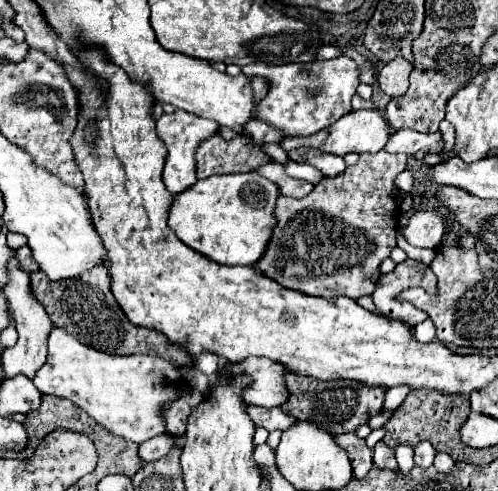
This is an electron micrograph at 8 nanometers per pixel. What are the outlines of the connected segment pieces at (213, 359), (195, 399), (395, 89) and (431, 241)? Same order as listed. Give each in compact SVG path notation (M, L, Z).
M202 353L200 357L192 357L192 361L196 363L196 369L200 369L206 375L212 375L218 371L218 357L214 353Z
M192 387L182 389L182 395L178 395L178 399L174 403L166 405L166 411L164 411L166 433L174 435L174 437L182 437L186 431L186 421L188 421L190 411L194 407L198 407L202 399L204 399L202 393L194 391Z
M392 59L384 65L384 69L378 73L378 85L380 89L390 97L400 97L408 89L412 63L406 59Z
M418 211L410 217L404 237L414 247L436 249L444 235L444 219L436 211Z

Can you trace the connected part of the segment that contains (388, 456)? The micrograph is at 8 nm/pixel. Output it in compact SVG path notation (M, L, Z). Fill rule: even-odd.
M376 443L374 447L374 465L382 467L382 469L392 469L398 471L398 463L394 459L394 449L386 447L386 443Z

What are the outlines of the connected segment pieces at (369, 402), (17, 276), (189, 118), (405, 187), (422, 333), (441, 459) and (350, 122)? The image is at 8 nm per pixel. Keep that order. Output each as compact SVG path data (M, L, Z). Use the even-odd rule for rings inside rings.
M294 373L286 375L286 387L290 391L290 399L282 405L284 413L292 413L294 419L312 421L332 435L352 433L360 425L368 423L374 415L382 413L384 409L384 395L386 389L382 387L366 387L364 383L352 379L336 379L336 381L320 381L310 377L300 377Z
M16 257L8 263L8 273L10 273L10 283L4 289L4 295L14 311L16 319L16 329L18 329L18 343L12 349L6 349L2 353L2 365L8 377L14 375L26 375L28 379L34 379L36 371L46 363L46 337L52 329L50 317L44 311L44 307L36 301L36 297L30 293L30 275L18 267Z
M174 111L174 113L168 113L168 115L162 115L156 123L156 131L158 131L158 137L166 143L166 149L168 149L168 157L166 157L166 165L164 165L164 183L166 183L166 189L172 193L172 195L178 195L182 191L186 191L188 187L192 187L198 179L196 179L196 149L198 145L208 139L210 135L214 135L218 131L218 123L210 121L210 119L198 119L198 115L192 115L192 113L186 113L186 111Z
M406 169L402 171L398 177L396 177L396 187L402 191L402 193L410 193L412 191L412 185L414 185L414 177L412 173Z
M426 319L422 325L416 325L414 327L414 335L416 335L416 339L422 343L428 343L428 341L434 341L434 337L436 337L436 327L434 327L434 323L430 321L430 319Z
M436 453L436 459L434 459L434 467L440 471L440 473L450 473L450 469L454 467L454 459L448 455L448 453Z
M362 109L362 111L352 111L352 113L344 115L342 119L338 119L336 123L332 123L330 127L322 129L316 135L287 137L280 143L280 147L286 153L290 152L290 149L296 149L296 147L310 147L320 149L324 153L344 157L350 151L354 151L354 153L378 153L388 143L388 139L390 139L390 125L386 123L382 111L380 109Z

